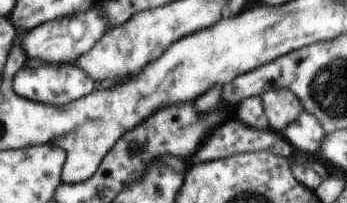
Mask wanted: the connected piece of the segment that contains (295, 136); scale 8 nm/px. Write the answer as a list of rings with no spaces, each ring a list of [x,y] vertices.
[[[304,110],[293,123],[283,130],[282,136],[294,146],[295,151],[301,150],[314,154],[314,152],[319,152],[326,132],[320,121]]]

